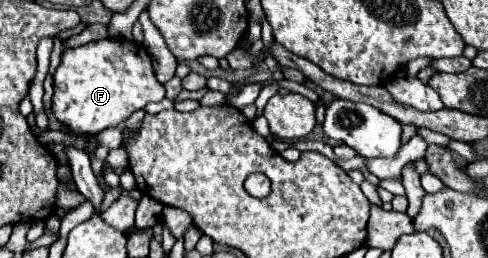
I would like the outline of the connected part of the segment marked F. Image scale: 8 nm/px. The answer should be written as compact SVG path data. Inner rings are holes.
M106 38L62 52L60 66L54 72L52 112L76 134L98 134L110 126L120 126L148 102L160 102L164 92L144 46L130 40Z

